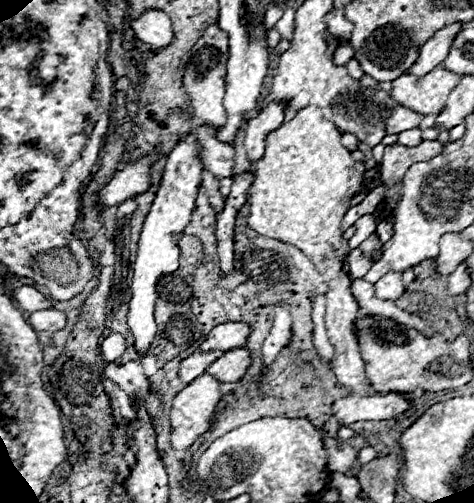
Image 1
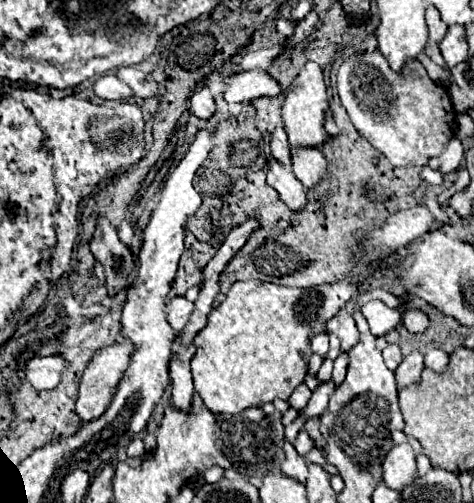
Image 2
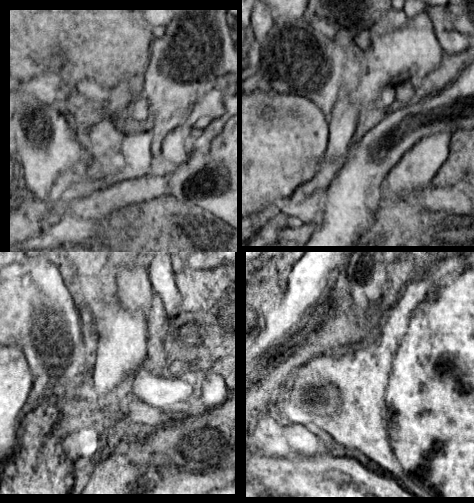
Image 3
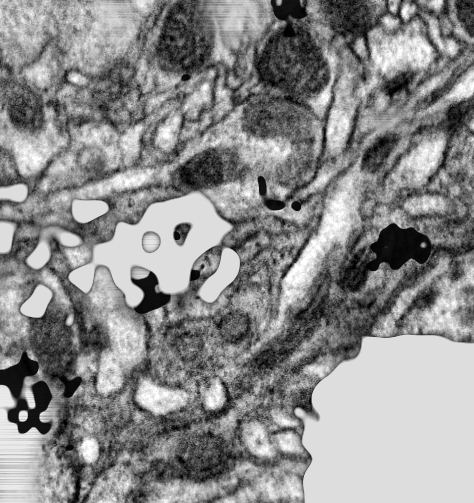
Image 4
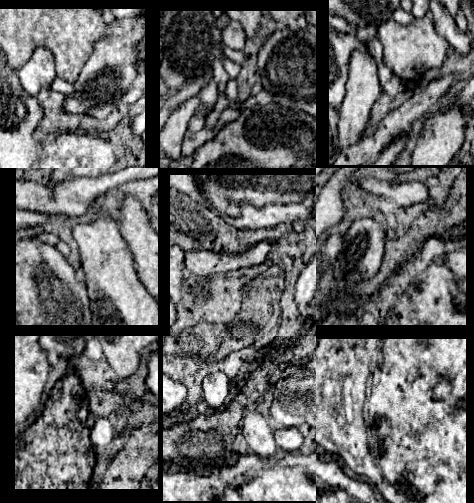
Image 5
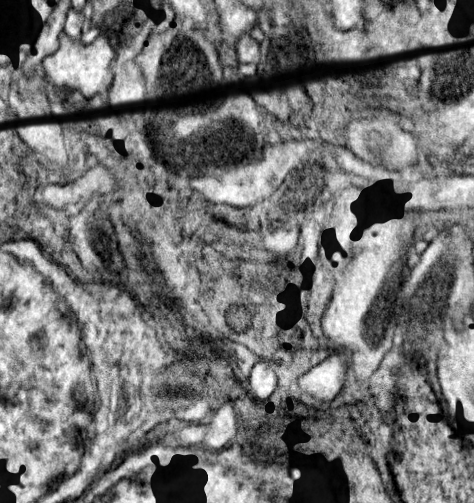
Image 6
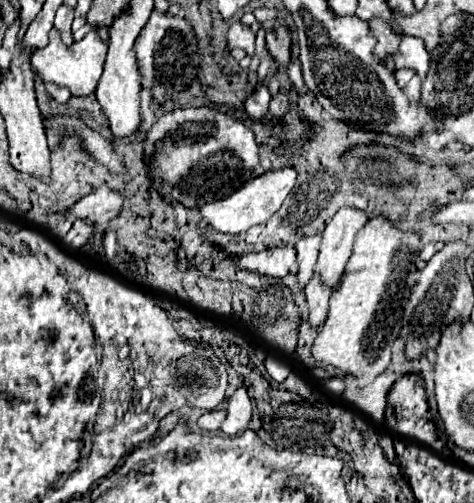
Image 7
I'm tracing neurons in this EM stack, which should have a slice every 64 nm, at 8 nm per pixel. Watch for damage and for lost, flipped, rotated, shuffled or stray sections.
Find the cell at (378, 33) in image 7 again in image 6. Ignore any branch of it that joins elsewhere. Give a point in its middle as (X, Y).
(396, 32)

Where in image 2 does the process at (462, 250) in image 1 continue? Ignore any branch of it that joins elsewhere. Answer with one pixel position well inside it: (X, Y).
(407, 373)

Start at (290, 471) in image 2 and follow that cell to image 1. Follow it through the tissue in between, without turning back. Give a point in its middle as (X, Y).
(400, 119)

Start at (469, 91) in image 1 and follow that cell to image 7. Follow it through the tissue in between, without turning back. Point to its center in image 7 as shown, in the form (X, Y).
(238, 37)

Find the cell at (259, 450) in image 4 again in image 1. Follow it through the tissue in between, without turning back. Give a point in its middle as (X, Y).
(53, 319)

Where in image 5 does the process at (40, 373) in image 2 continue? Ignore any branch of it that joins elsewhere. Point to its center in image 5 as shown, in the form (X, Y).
(405, 195)

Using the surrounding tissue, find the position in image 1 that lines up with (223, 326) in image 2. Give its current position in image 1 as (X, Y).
(271, 184)

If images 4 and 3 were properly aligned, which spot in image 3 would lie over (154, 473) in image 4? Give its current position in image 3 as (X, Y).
(152, 464)

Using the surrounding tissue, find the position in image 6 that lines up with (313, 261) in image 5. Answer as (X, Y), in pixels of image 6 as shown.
(168, 240)

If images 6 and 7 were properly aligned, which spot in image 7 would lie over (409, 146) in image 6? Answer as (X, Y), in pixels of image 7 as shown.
(409, 170)

